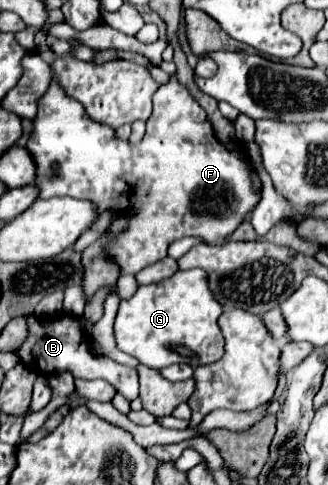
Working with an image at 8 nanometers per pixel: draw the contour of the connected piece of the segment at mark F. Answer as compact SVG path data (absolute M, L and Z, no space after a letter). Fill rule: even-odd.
M175 73L155 91L153 113L147 119L147 133L139 143L119 139L117 131L109 129L109 125L93 121L85 113L85 107L77 99L69 97L55 79L51 79L51 85L39 99L39 111L33 119L27 151L37 167L33 185L39 189L39 199L85 199L97 207L97 217L111 211L111 221L117 221L131 211L125 229L103 245L103 255L119 267L121 275L135 275L137 271L161 261L167 255L169 243L175 239L199 237L207 245L223 245L261 199L261 191L255 189L251 181L251 175L257 173L253 161L247 153L231 151L215 137L205 111L193 101L187 87L177 81Z

